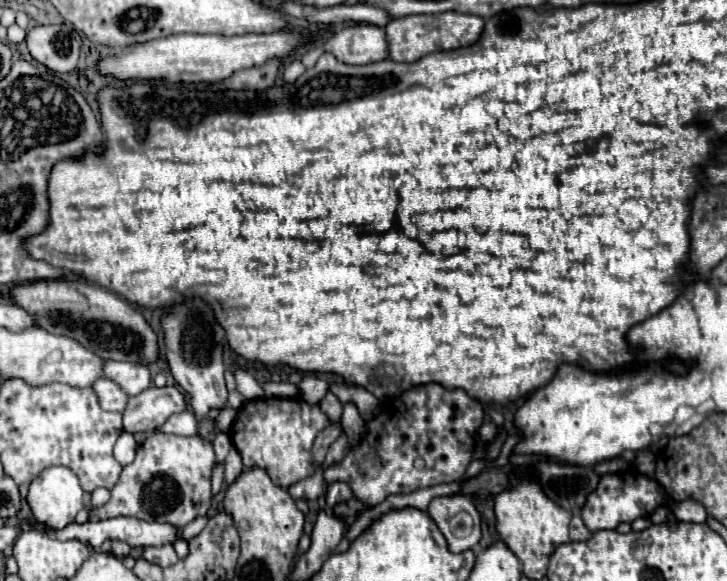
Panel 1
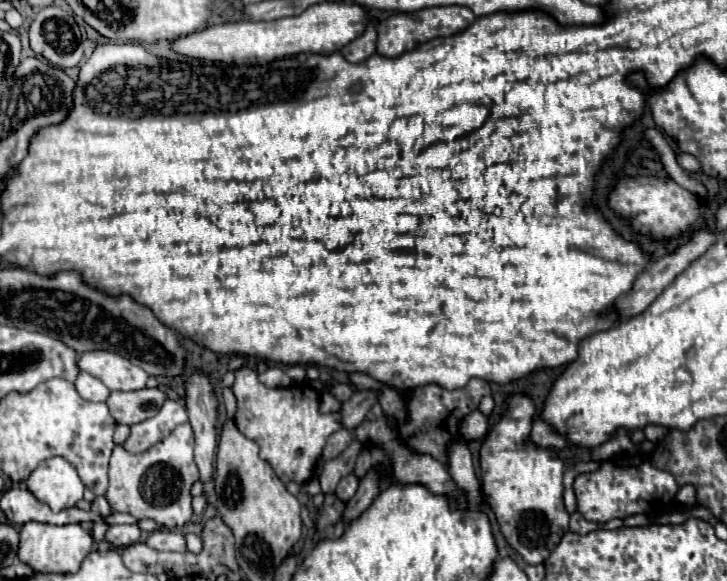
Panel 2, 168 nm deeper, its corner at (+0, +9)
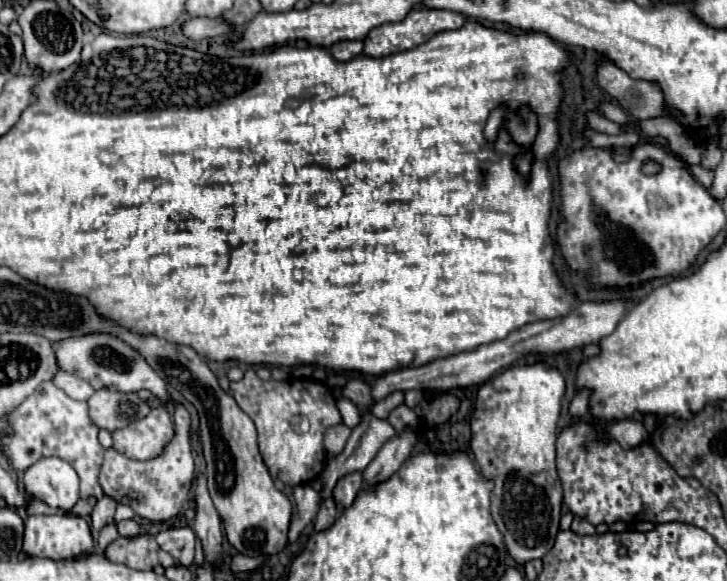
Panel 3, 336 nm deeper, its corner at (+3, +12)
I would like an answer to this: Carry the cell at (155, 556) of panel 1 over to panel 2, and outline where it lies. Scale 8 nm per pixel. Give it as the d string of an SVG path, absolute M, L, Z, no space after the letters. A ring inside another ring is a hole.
M154 531L150 533L146 543L152 549L160 549L160 551L186 551L184 537L174 531Z

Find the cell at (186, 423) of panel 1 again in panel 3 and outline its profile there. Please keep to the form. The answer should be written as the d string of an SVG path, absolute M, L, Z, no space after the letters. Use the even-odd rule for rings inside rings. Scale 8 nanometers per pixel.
M157 406L149 412L149 416L137 420L137 424L129 424L129 428L121 428L113 432L113 448L131 460L151 460L163 454L165 446L173 440L173 422L165 406Z

